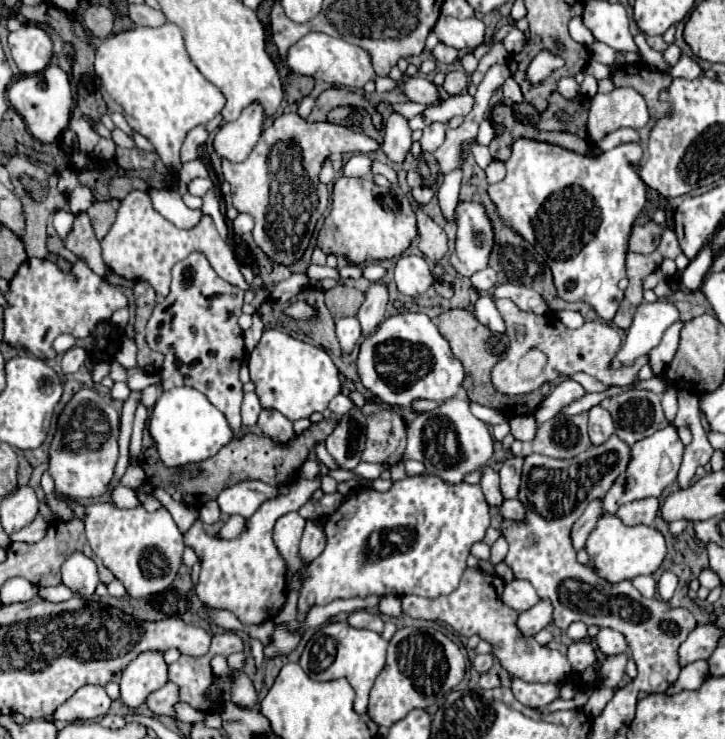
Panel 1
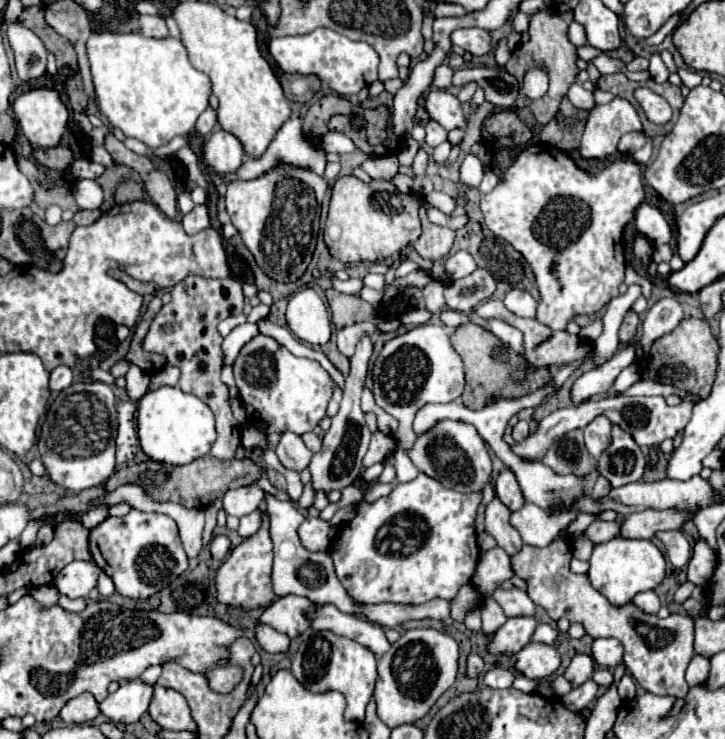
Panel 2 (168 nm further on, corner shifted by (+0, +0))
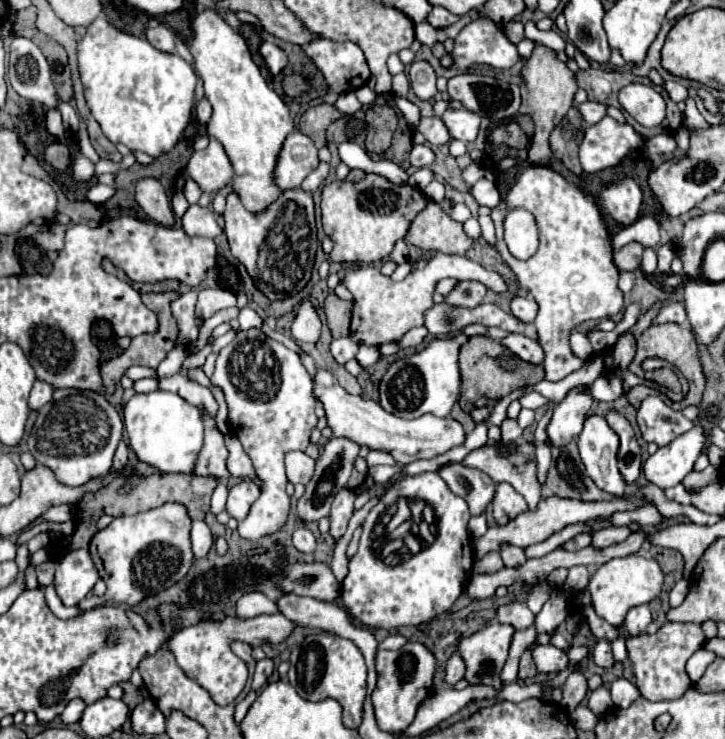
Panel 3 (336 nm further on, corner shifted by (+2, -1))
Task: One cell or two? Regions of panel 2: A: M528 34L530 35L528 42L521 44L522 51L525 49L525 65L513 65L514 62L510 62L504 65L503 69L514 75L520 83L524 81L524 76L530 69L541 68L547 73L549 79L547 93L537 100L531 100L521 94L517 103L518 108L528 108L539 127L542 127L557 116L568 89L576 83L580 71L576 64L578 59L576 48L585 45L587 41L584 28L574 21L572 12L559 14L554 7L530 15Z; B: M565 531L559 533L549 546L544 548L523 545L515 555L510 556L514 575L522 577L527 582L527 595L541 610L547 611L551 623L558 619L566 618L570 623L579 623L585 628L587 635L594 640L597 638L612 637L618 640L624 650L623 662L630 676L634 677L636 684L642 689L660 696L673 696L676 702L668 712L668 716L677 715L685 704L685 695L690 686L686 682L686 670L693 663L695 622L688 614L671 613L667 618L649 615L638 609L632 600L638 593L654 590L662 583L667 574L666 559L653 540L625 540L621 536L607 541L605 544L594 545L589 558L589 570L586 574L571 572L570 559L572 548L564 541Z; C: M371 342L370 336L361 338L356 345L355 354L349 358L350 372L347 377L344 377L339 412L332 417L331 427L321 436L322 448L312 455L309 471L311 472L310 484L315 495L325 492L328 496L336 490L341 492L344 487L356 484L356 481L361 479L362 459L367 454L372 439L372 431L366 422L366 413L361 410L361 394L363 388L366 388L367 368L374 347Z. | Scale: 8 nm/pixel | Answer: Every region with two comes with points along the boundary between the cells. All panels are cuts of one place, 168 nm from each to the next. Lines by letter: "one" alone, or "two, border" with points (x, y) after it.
A: two, border (573, 20), (568, 25), (567, 36), (576, 47)
B: two, border (587, 574), (588, 581), (614, 606), (631, 603)
C: one

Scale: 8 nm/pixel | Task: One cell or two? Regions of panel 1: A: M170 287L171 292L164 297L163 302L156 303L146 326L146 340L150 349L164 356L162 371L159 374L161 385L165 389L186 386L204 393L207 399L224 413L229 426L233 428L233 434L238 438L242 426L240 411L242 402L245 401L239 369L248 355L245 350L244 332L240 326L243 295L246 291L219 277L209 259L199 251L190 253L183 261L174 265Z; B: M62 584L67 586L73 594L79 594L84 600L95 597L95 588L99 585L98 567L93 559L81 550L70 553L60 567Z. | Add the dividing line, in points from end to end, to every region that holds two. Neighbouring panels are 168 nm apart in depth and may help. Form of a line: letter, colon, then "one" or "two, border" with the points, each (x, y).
A: one
B: one

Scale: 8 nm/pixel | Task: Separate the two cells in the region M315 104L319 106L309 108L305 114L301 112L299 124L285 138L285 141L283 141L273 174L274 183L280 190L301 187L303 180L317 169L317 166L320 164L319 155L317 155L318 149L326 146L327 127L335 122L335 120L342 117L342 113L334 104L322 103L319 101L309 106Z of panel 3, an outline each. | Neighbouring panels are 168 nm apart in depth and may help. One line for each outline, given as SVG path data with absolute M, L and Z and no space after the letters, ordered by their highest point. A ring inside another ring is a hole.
M322 102L313 103L309 106L318 104L309 108L305 114L301 112L299 124L296 126L302 134L311 138L317 149L326 146L326 131L327 127L335 120L342 117L340 112L334 104L327 104Z
M296 127L285 138L279 151L273 180L280 190L301 187L307 176L319 166L318 149L311 138Z

